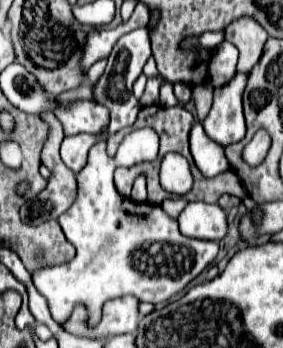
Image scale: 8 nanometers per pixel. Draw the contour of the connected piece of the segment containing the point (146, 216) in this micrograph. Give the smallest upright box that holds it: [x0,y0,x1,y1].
[33,142,219,324]

